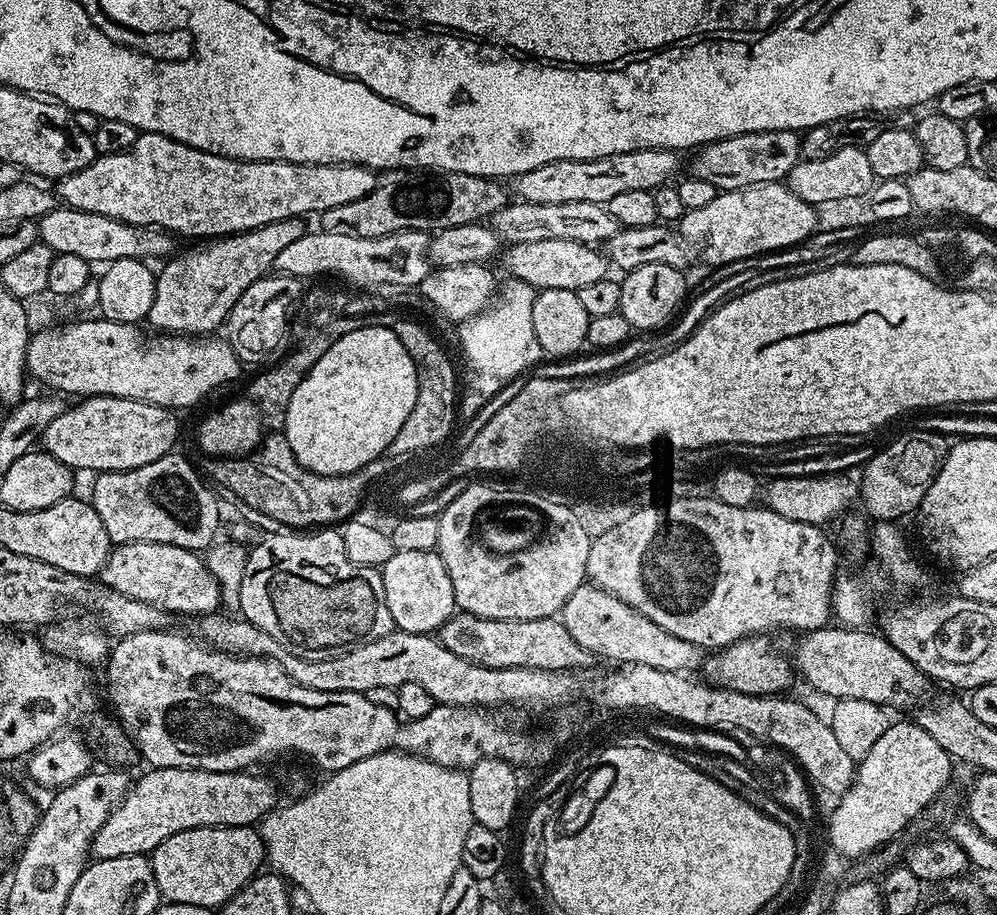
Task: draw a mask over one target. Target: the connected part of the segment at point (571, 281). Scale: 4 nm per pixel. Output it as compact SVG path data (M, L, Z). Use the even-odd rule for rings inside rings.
M550 238L547 242L518 242L503 249L504 268L513 280L528 283L531 288L546 290L570 290L609 279L610 260L599 247L570 242L566 238Z

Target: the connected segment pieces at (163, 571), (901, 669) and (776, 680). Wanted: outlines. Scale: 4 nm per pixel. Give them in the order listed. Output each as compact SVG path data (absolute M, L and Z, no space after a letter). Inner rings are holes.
M130 542L117 544L109 552L102 570L98 574L100 583L105 584L110 590L118 590L118 594L126 594L126 598L136 598L138 602L148 602L150 606L158 606L163 612L180 616L193 616L199 618L215 613L216 607L221 607L222 597L220 587L210 574L205 559L199 551L182 546L170 546L162 542Z
M825 626L813 632L803 633L796 644L794 668L816 692L832 696L833 701L861 700L874 702L889 710L895 708L915 709L929 699L928 691L934 688L928 675L902 650L898 650L882 634L876 636L872 630Z
M764 634L747 636L745 640L739 640L733 644L727 644L724 648L713 651L705 659L702 665L702 672L705 672L707 679L717 688L729 688L738 690L742 694L751 696L779 696L787 693L788 687L794 680L794 668L784 656L779 656L772 649L769 637Z

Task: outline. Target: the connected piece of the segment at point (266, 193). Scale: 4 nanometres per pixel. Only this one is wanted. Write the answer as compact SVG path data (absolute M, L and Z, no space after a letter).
M157 132L137 135L134 146L122 154L97 156L95 162L63 177L58 196L67 207L93 212L127 224L162 228L169 234L219 238L249 232L286 218L308 218L311 212L322 214L333 206L366 198L378 183L377 173L361 164L295 164L281 160L235 160L186 146Z

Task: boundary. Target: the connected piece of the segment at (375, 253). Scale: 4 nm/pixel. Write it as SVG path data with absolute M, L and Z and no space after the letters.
M319 230L305 231L298 242L290 242L282 254L278 254L274 265L277 273L285 276L305 278L304 276L337 276L337 281L348 286L355 286L360 290L384 290L380 288L412 288L415 289L426 278L430 270L428 262L427 232L399 232L386 234L386 238L350 238L347 234L326 234Z

